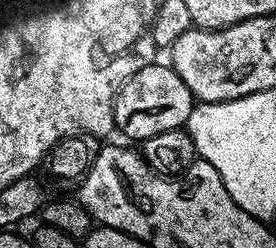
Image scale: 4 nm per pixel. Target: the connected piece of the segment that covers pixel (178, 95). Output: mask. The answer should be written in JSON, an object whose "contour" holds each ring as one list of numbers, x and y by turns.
{"contour":[[154,62,135,73,119,90,117,101,113,104,113,123,116,131,118,133,121,131,127,139,144,142,155,138,155,134,163,134,167,130,176,128,185,128,194,107,195,101,191,90,187,90,187,82,183,82,183,78,179,78,179,74,175,74,168,63]]}

